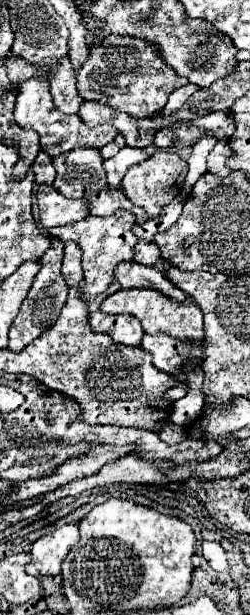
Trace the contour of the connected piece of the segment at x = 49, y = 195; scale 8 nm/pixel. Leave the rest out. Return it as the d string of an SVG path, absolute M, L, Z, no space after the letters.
M49 185L39 187L37 203L39 203L41 225L47 229L69 225L69 223L75 223L87 217L87 205L83 205L83 201L65 199L59 191L55 191Z

